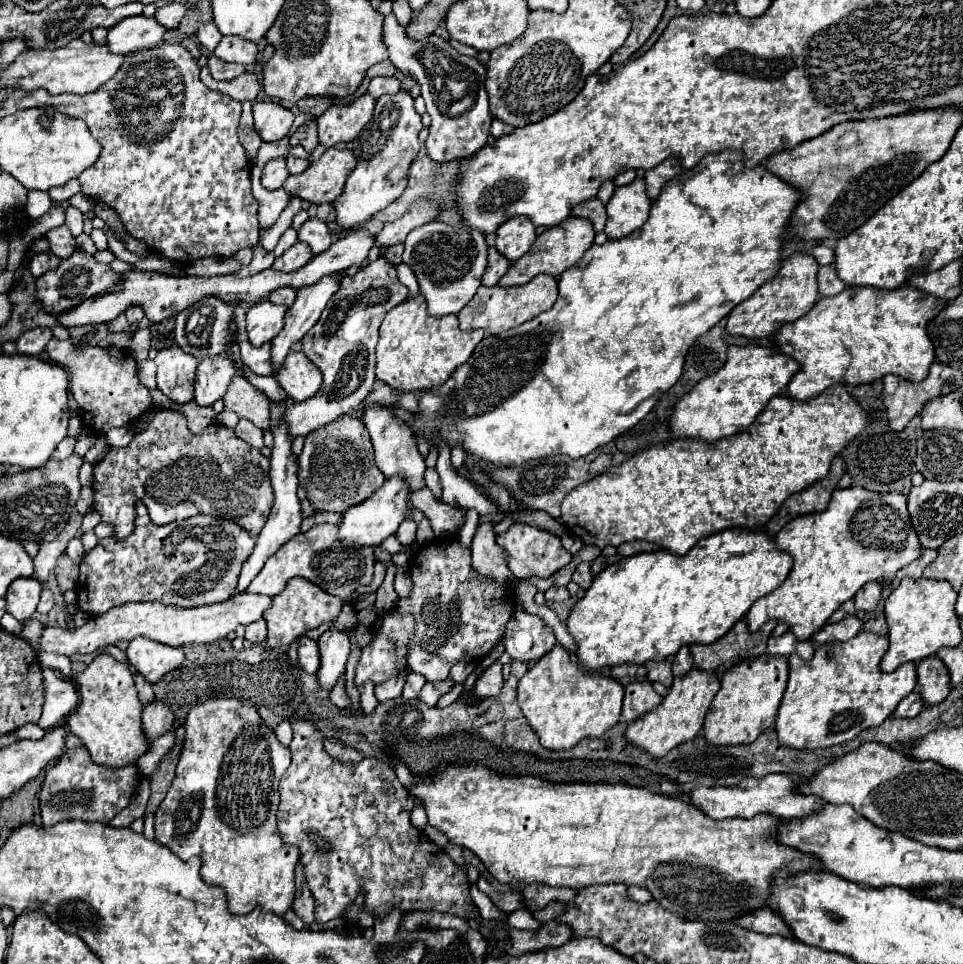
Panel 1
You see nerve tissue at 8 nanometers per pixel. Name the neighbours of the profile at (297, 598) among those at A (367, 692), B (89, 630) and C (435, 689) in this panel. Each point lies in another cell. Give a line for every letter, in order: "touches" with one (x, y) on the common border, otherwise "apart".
A: apart
B: touches (268, 608)
C: apart

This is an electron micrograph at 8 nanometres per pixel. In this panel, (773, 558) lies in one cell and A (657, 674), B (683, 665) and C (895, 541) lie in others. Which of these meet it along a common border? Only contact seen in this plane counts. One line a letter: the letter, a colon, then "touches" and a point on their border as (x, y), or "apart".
A: touches (654, 660)
B: touches (680, 648)
C: touches (782, 582)

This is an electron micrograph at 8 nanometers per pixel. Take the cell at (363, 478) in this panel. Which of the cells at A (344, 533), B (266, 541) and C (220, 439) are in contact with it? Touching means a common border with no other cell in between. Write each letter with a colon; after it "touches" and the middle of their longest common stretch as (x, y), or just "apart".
A: touches (366, 498)
B: touches (297, 471)
C: apart

